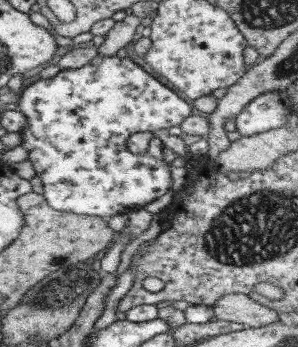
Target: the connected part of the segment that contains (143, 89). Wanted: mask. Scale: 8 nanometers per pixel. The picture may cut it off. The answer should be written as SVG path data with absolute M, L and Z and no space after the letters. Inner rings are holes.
M97 56L93 58L89 64L85 64L83 68L77 68L77 70L60 70L60 72L54 78L49 78L49 80L38 80L34 83L32 82L27 88L24 88L20 93L21 98L19 98L19 106L17 106L17 111L23 113L26 116L26 125L19 131L21 134L21 146L25 148L28 152L28 160L33 165L33 170L35 170L35 175L41 179L43 183L43 196L47 200L47 204L55 210L63 210L63 212L75 212L75 214L89 214L89 216L103 216L105 218L110 218L115 216L115 214L129 213L134 209L143 209L146 204L153 202L159 196L163 196L169 189L171 189L173 180L171 178L171 171L173 166L169 166L163 160L163 143L155 136L149 143L149 148L147 151L141 155L135 155L127 149L127 140L131 134L136 132L152 132L154 133L157 129L161 130L163 128L170 129L171 127L179 127L180 124L192 115L191 106L179 98L177 92L173 92L167 88L166 85L159 82L148 74L133 62L129 58L117 58L117 56Z

